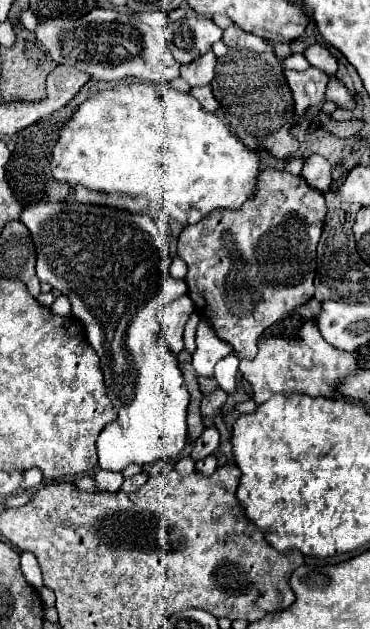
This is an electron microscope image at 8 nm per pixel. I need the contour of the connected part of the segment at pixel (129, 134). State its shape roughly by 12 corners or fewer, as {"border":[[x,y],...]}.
{"border":[[165,84],[75,108],[51,174],[181,224],[239,208],[259,156]]}

